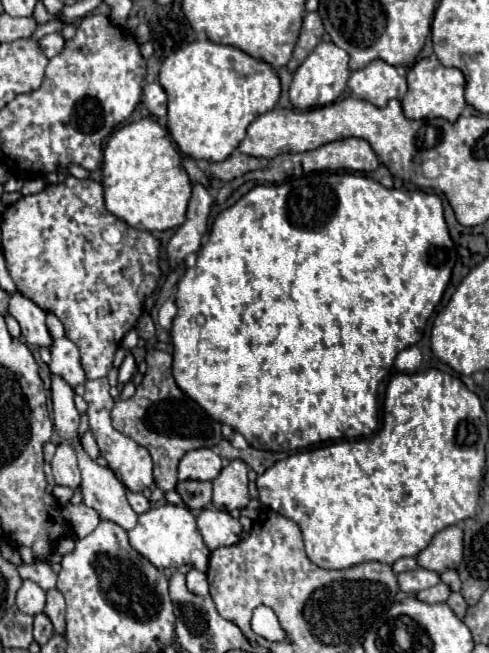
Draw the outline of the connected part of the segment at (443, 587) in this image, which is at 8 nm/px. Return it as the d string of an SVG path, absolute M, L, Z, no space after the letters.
M438 583L438 585L430 587L430 589L420 591L416 597L420 601L424 601L424 603L442 603L442 601L448 599L448 595L450 595L450 587L446 583Z

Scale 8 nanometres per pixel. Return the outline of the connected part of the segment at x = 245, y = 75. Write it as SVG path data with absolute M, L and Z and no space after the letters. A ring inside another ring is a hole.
M208 39L188 43L168 55L158 79L168 97L168 131L178 149L210 163L224 161L244 139L246 127L258 115L274 109L280 97L278 75L268 63Z

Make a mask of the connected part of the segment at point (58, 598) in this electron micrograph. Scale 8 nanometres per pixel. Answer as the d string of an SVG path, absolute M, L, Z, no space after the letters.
M52 589L46 593L48 595L48 601L46 601L46 607L44 607L44 613L48 615L48 619L52 621L54 625L54 633L58 635L64 635L64 629L66 629L66 623L64 623L64 597L60 595L58 589Z

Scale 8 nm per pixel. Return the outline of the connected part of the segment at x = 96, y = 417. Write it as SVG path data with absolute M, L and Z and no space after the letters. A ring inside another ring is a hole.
M86 379L84 383L86 393L84 393L84 401L88 403L88 421L90 421L90 431L100 447L100 455L108 461L110 469L114 471L114 475L124 483L124 487L128 487L130 491L142 493L142 489L150 487L154 483L154 475L152 475L152 457L148 453L146 447L138 445L136 441L124 437L120 431L116 431L110 423L110 411L114 407L114 399L110 397L110 385L108 379Z

